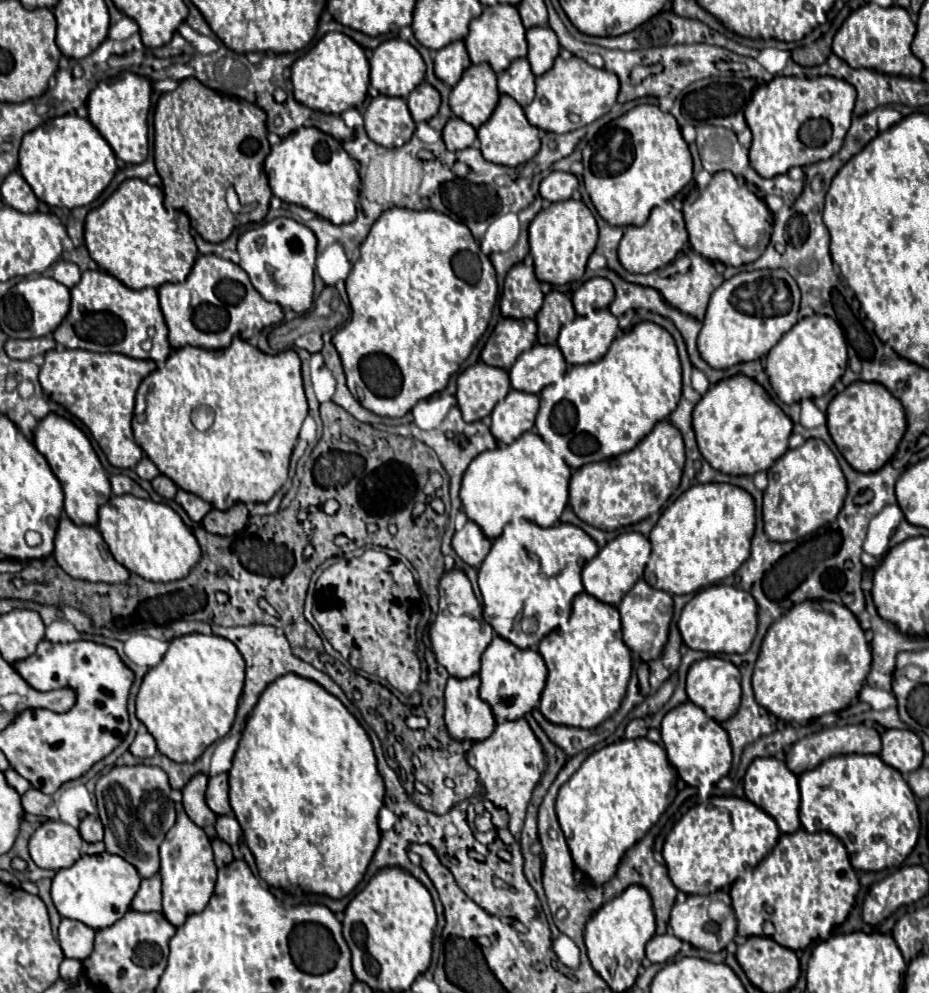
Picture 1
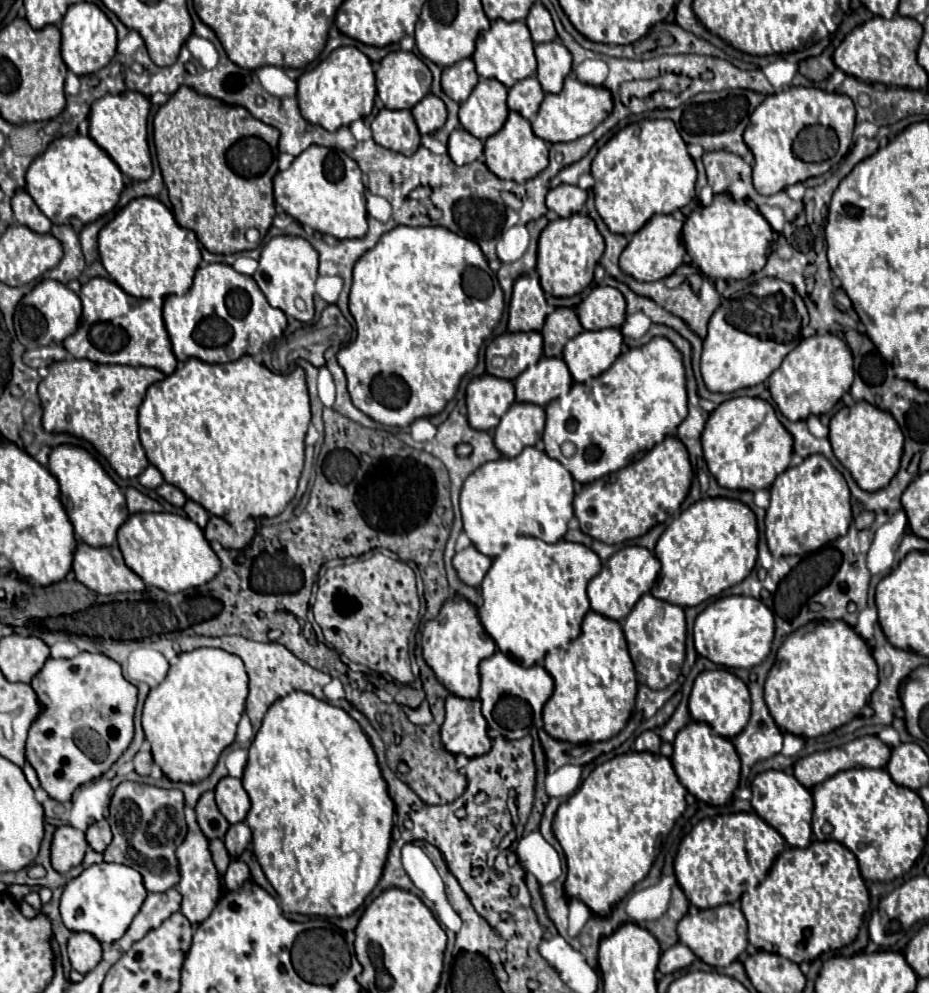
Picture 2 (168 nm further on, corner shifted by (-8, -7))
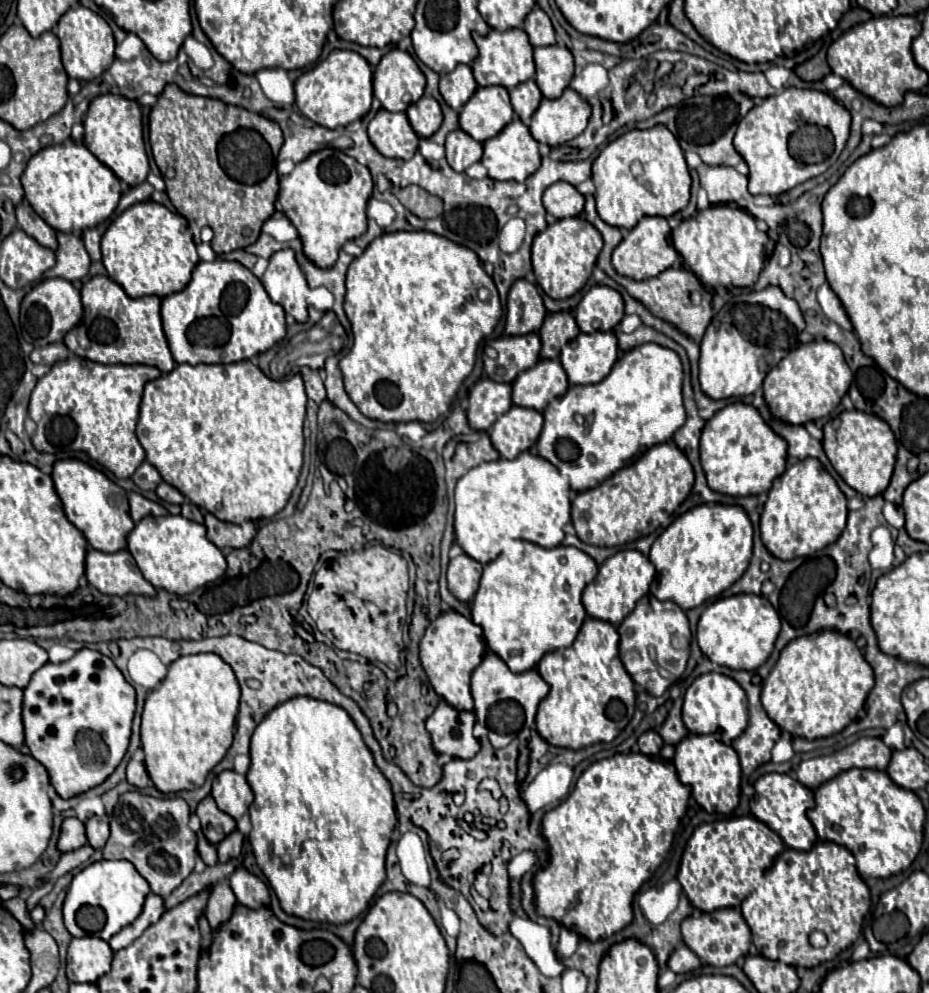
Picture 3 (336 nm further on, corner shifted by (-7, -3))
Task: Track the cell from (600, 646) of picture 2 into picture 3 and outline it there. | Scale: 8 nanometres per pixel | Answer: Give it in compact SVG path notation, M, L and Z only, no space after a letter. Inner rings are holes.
M588 617L574 645L546 653L536 671L550 685L548 697L536 713L536 731L550 745L582 749L600 741L608 743L630 723L636 700L635 683L622 667L614 625Z

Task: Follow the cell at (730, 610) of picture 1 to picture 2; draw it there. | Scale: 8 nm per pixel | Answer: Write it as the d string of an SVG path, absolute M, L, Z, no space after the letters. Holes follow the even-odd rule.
M729 595L715 599L697 615L693 639L695 649L701 657L707 657L713 663L725 667L749 669L759 665L769 655L773 631L775 631L773 613L759 599L745 595Z

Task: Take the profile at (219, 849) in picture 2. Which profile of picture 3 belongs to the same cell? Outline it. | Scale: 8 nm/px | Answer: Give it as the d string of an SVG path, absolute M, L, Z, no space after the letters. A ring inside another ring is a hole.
M212 885L212 895L206 907L206 919L212 931L218 929L222 923L226 923L226 919L230 919L234 907L236 907L236 899L230 885Z

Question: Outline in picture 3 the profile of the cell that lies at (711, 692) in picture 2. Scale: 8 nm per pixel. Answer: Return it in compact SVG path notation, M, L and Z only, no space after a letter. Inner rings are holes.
M704 673L694 679L694 683L688 687L684 695L684 705L682 705L682 719L684 725L688 727L690 733L712 733L716 735L722 743L730 745L736 737L740 737L748 725L748 699L742 687L722 675L722 673Z

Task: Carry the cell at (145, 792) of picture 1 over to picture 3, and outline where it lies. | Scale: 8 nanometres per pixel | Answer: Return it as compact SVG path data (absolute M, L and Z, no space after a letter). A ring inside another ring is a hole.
M140 791L120 797L110 815L110 839L104 845L104 859L126 859L150 883L152 893L168 897L194 869L196 833L188 827L188 803L180 797L156 799Z

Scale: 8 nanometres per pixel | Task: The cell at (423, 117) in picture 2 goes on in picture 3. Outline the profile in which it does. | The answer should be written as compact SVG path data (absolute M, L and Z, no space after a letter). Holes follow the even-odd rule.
M424 95L418 103L412 103L406 111L408 121L412 125L412 129L420 135L420 137L430 137L438 131L440 123L442 123L442 111L440 105L434 97Z

